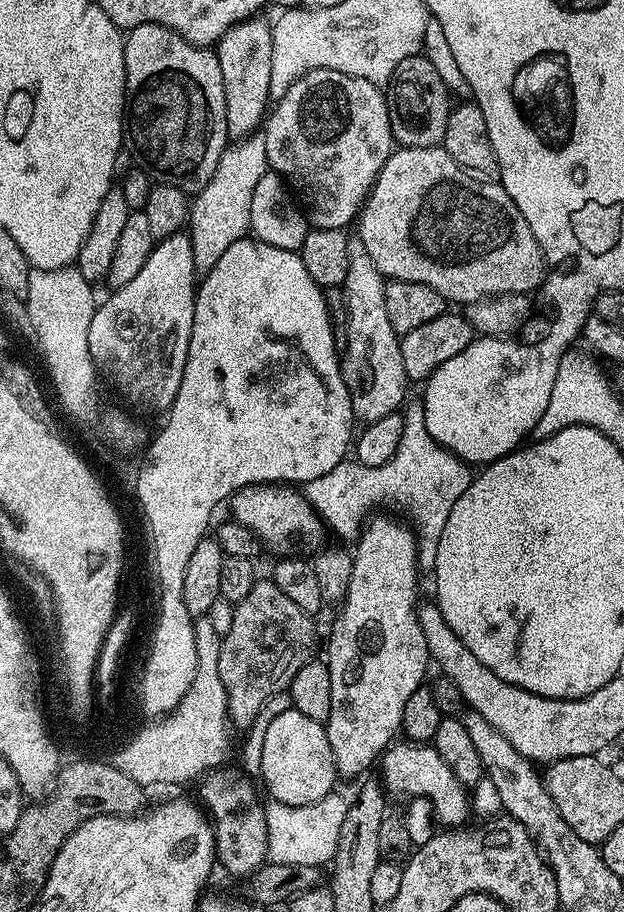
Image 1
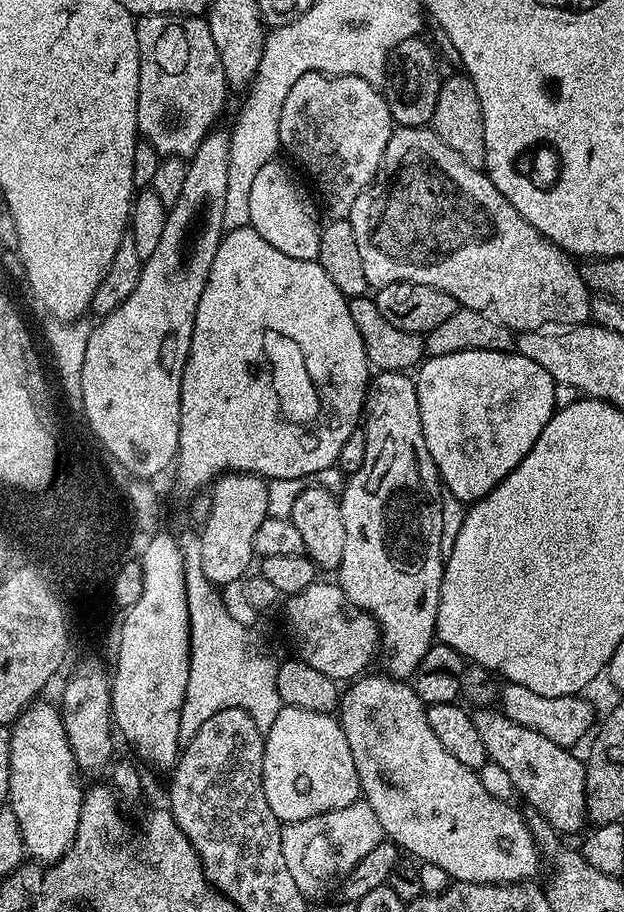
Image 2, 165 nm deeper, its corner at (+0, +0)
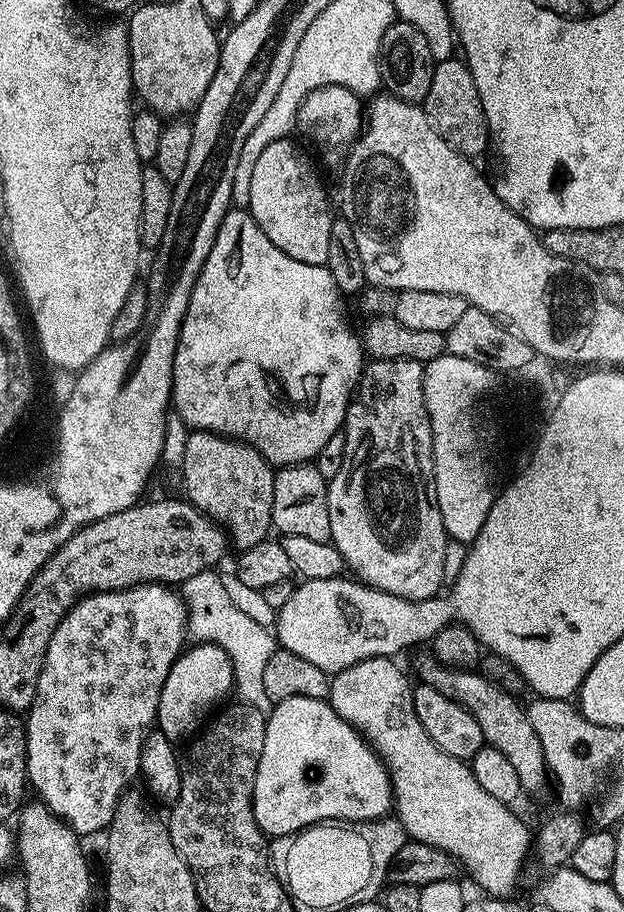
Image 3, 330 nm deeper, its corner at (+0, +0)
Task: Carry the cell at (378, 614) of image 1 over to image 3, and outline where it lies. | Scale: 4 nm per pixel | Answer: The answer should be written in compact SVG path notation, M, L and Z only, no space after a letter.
M372 360L360 374L360 383L354 393L355 399L348 406L342 429L346 438L346 458L342 458L342 470L332 480L328 481L328 498L330 510L331 543L334 544L345 565L352 568L351 575L362 578L363 583L377 588L379 591L396 593L402 599L426 600L435 597L436 584L443 585L443 558L446 556L446 546L450 541L449 529L444 527L442 514L436 501L436 469L432 459L432 420L428 417L427 398L425 396L425 365L413 360Z

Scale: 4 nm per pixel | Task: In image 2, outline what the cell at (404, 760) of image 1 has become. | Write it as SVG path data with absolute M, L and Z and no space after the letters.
M371 674L355 679L347 685L349 688L345 687L343 689L338 709L338 719L341 730L346 734L346 742L350 742L350 754L354 754L354 766L358 770L363 799L367 800L374 810L374 814L380 823L381 833L407 855L409 852L410 855L417 856L417 861L434 863L435 866L440 866L453 881L461 884L515 884L517 882L531 881L535 877L532 875L540 868L542 853L530 834L525 817L523 815L520 817L511 808L512 804L509 801L499 800L488 794L485 787L482 786L477 769L462 766L462 762L458 762L458 758L453 758L442 747L442 742L438 742L438 734L434 734L434 730L430 730L426 705L418 698L418 694L412 689L411 683L387 674L379 675Z

